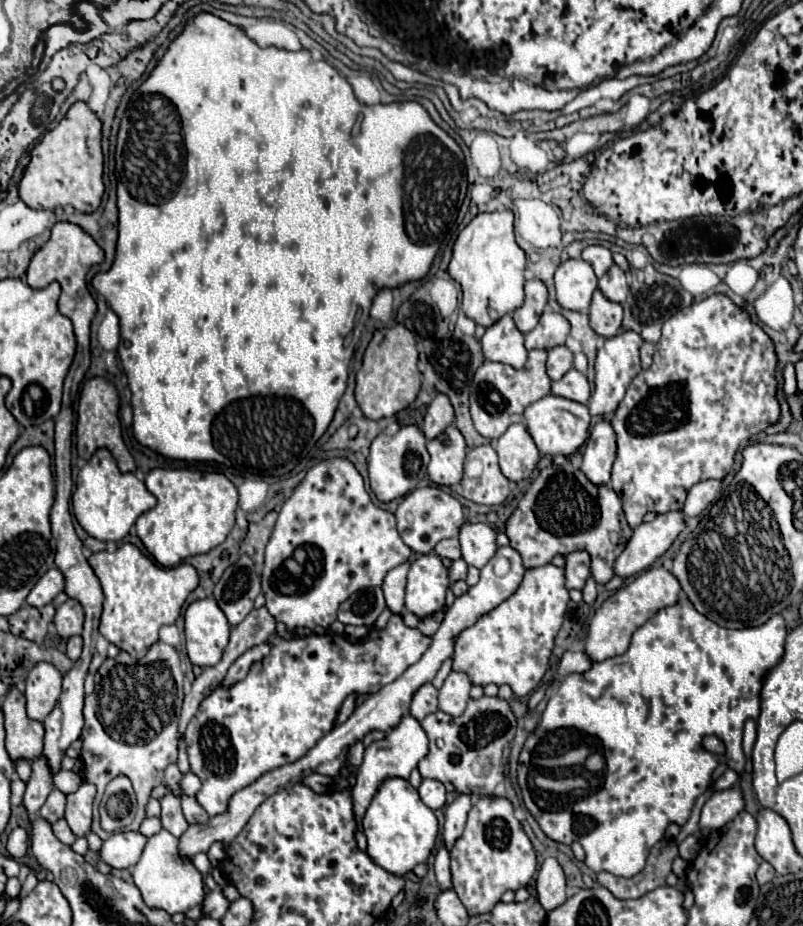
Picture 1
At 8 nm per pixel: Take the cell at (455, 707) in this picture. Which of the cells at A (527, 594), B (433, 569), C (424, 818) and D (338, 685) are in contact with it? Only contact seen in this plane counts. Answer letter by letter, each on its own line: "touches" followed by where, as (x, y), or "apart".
A: touches (465, 674)
B: apart
C: apart
D: apart

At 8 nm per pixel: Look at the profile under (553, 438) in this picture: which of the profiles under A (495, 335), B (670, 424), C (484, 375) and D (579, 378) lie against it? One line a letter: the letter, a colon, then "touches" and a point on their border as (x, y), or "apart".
A: apart
B: apart
C: touches (532, 402)
D: touches (568, 398)

